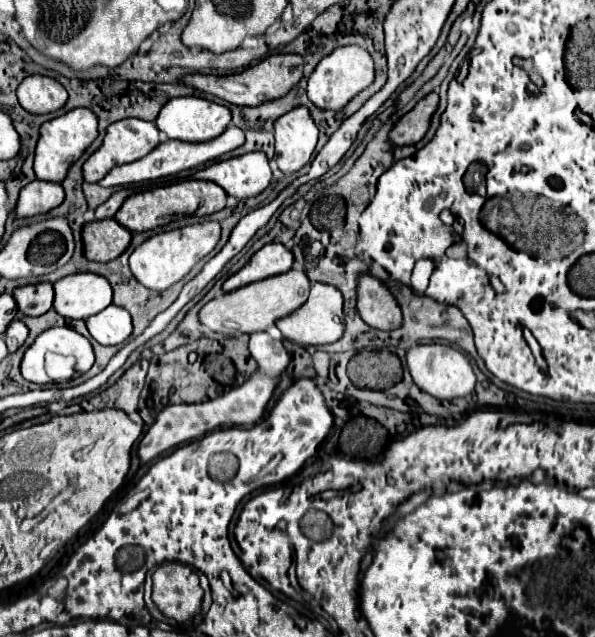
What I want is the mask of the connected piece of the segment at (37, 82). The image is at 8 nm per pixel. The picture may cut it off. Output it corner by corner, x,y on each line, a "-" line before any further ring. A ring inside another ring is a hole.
32,74
22,80
18,88
18,102
24,110
34,114
48,114
60,110
68,100
66,88
48,76

